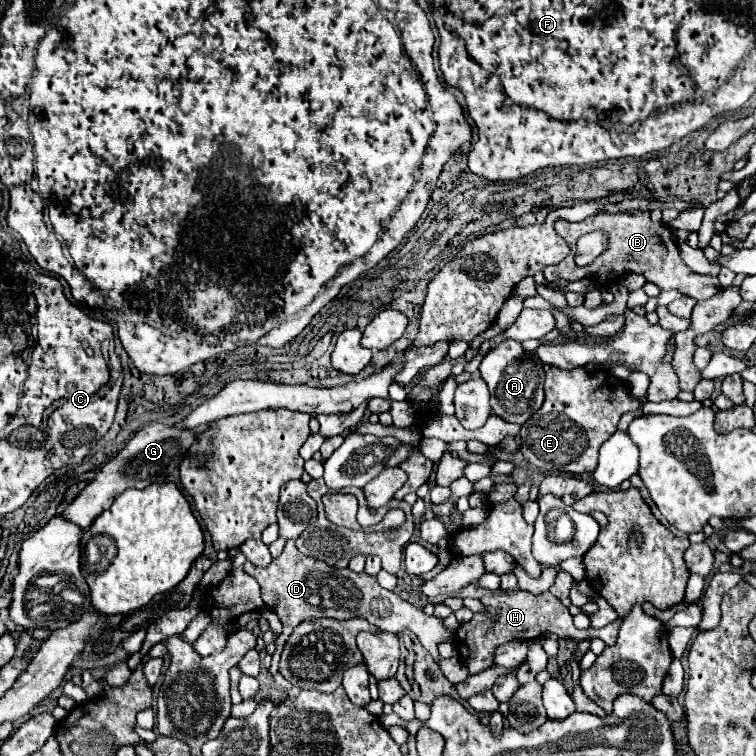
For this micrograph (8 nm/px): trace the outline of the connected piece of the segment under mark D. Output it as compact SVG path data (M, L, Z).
M286 540L282 554L278 558L274 558L270 566L260 570L252 562L246 562L244 570L258 580L258 584L262 586L262 600L266 602L266 606L270 610L274 610L278 614L278 618L282 622L282 634L276 638L276 652L272 654L272 666L270 666L270 668L274 668L274 674L278 674L280 652L282 652L282 646L286 644L290 632L300 622L310 620L310 618L326 616L326 618L336 618L336 620L348 620L348 618L362 616L370 624L378 626L380 630L388 630L388 632L396 632L396 634L402 630L410 630L418 636L420 644L424 644L424 648L434 656L434 660L438 660L438 642L454 640L454 634L450 634L442 626L442 620L438 620L436 616L426 616L422 610L418 610L410 602L402 600L396 592L382 588L376 582L376 578L372 578L370 574L366 574L366 572L356 574L350 568L332 568L332 566L324 564L322 560L304 556L296 550L294 540Z

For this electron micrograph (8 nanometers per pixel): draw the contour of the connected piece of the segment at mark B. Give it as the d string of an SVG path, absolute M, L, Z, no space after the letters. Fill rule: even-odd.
M638 210L634 214L596 214L596 216L590 216L582 222L556 220L554 230L558 232L558 236L562 236L566 240L566 244L570 244L571 252L566 256L566 260L544 270L546 282L554 282L558 278L564 278L570 282L582 280L582 278L596 278L600 284L606 284L608 274L614 270L618 276L622 276L626 272L644 274L646 280L654 282L660 290L676 288L676 290L680 290L680 292L684 292L696 300L706 300L706 298L710 298L722 290L718 278L696 274L684 266L684 262L680 258L678 244L674 242L670 228L662 222L658 222L658 224L650 222L650 210ZM594 230L606 232L608 248L606 248L606 252L602 252L602 256L598 256L598 260L594 260L594 264L588 264L586 268L582 268L574 261L576 242L580 236L594 232Z

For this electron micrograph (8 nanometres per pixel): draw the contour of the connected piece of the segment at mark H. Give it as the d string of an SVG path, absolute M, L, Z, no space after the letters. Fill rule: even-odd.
M514 590L514 594L498 594L498 596L486 596L482 598L486 612L476 612L470 622L462 624L456 630L456 646L458 654L464 660L468 672L478 674L494 664L494 650L500 644L506 644L510 640L534 640L542 634L556 634L562 640L576 640L578 628L572 624L572 614L568 608L550 592L544 592L542 596L534 596L524 590Z

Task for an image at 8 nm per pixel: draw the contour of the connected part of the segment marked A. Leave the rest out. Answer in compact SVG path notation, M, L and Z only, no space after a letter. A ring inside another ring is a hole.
M504 340L480 362L480 374L490 388L492 412L506 422L524 424L544 402L544 370L536 354L526 354L516 340Z

